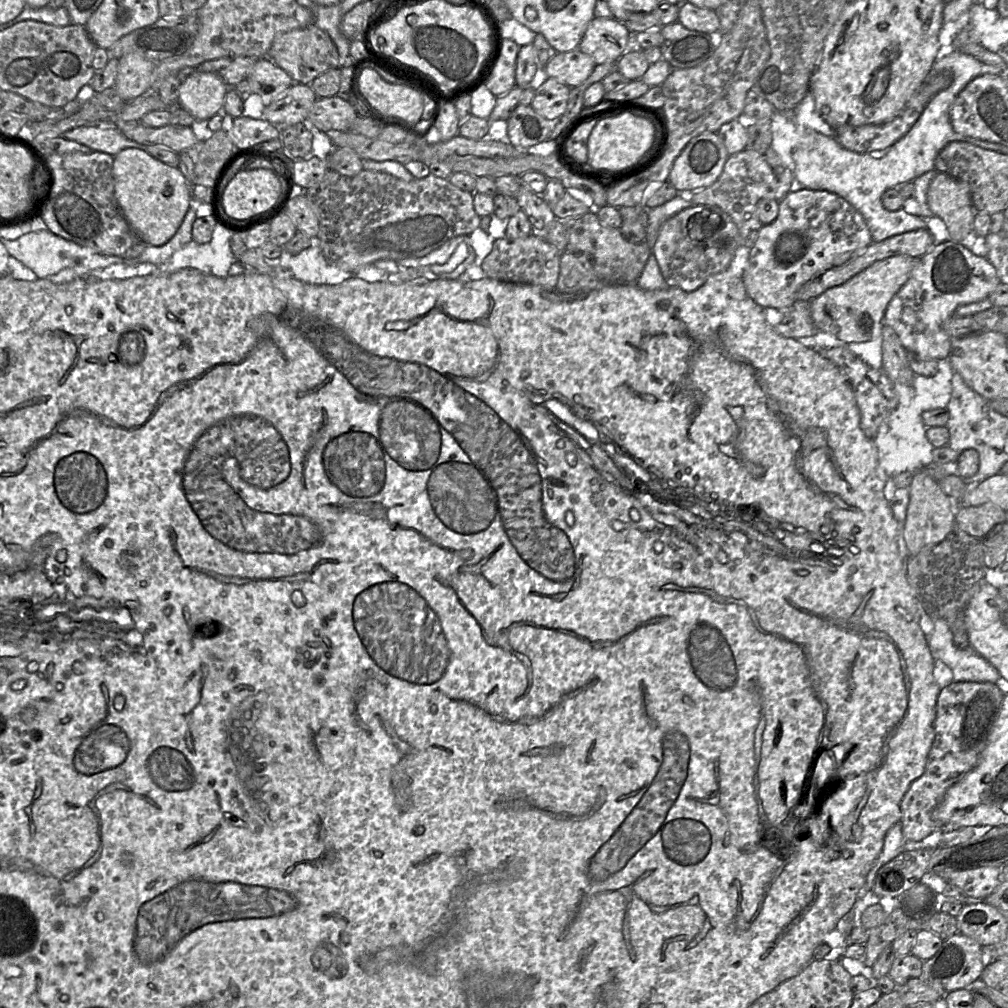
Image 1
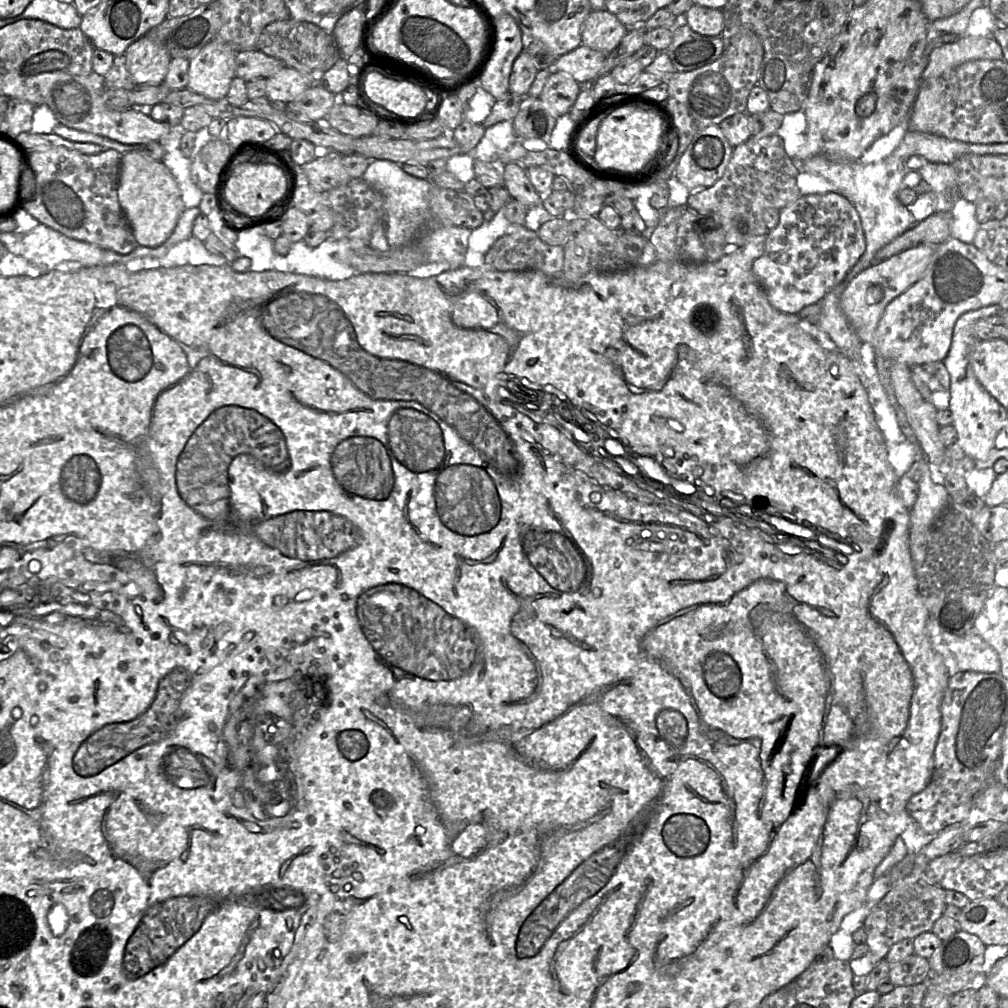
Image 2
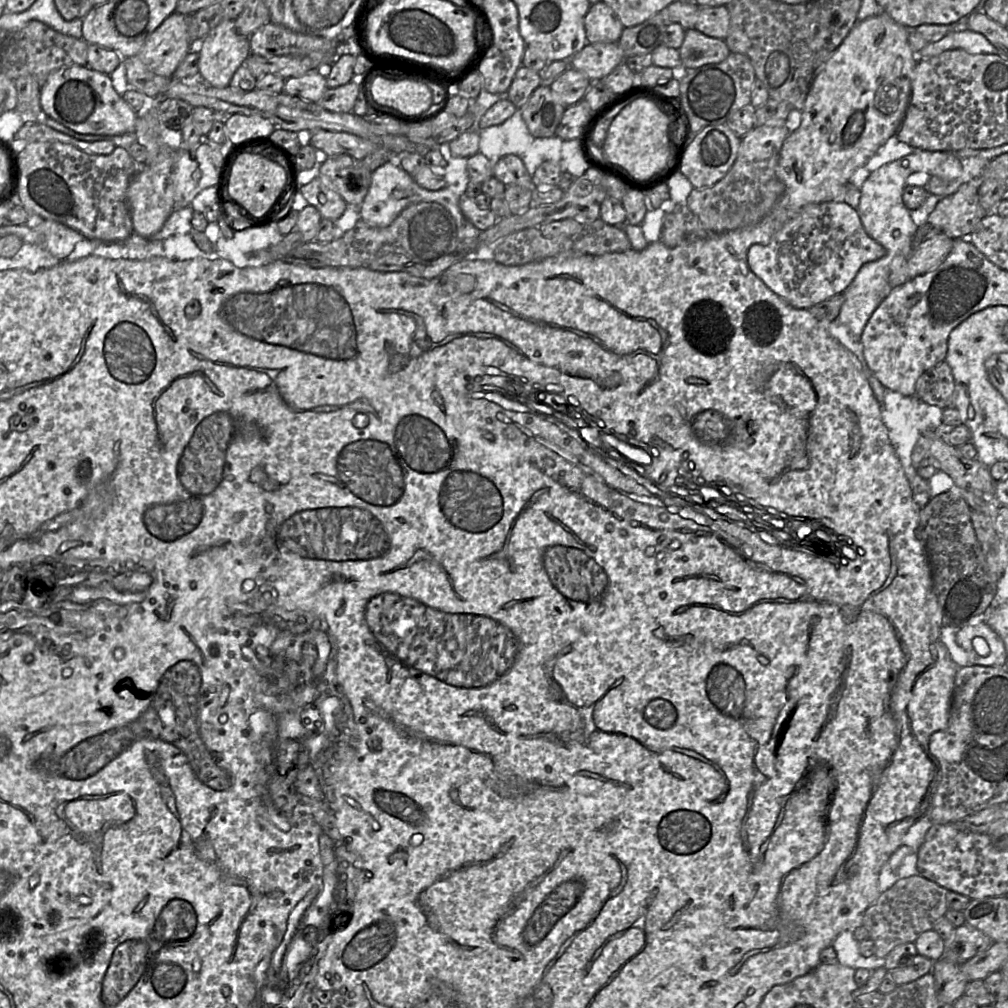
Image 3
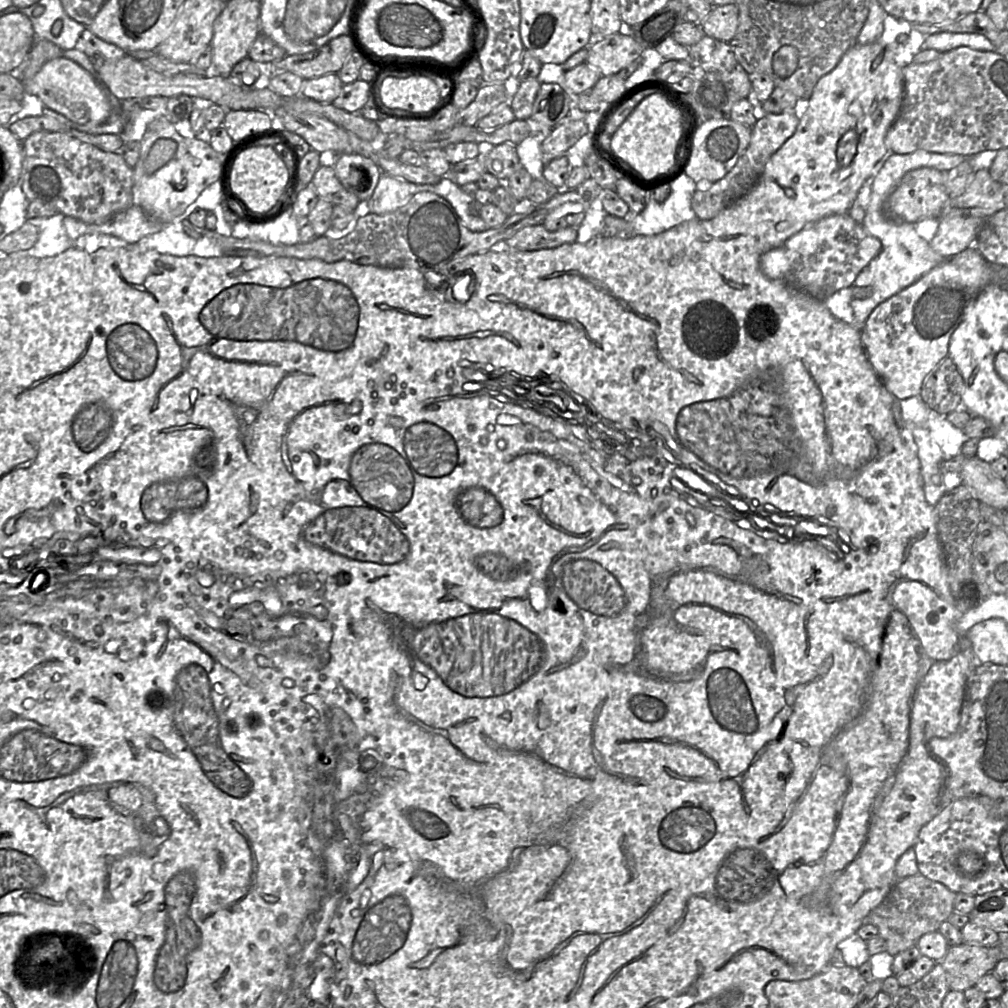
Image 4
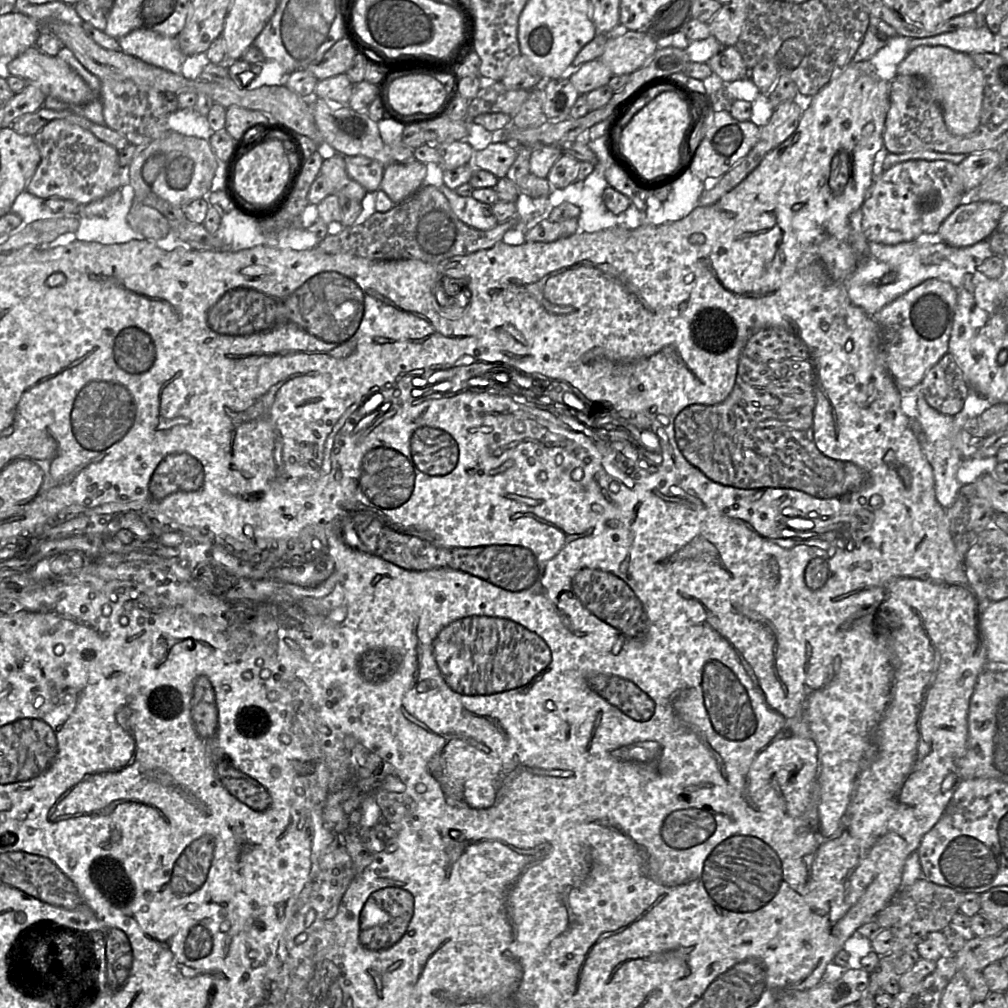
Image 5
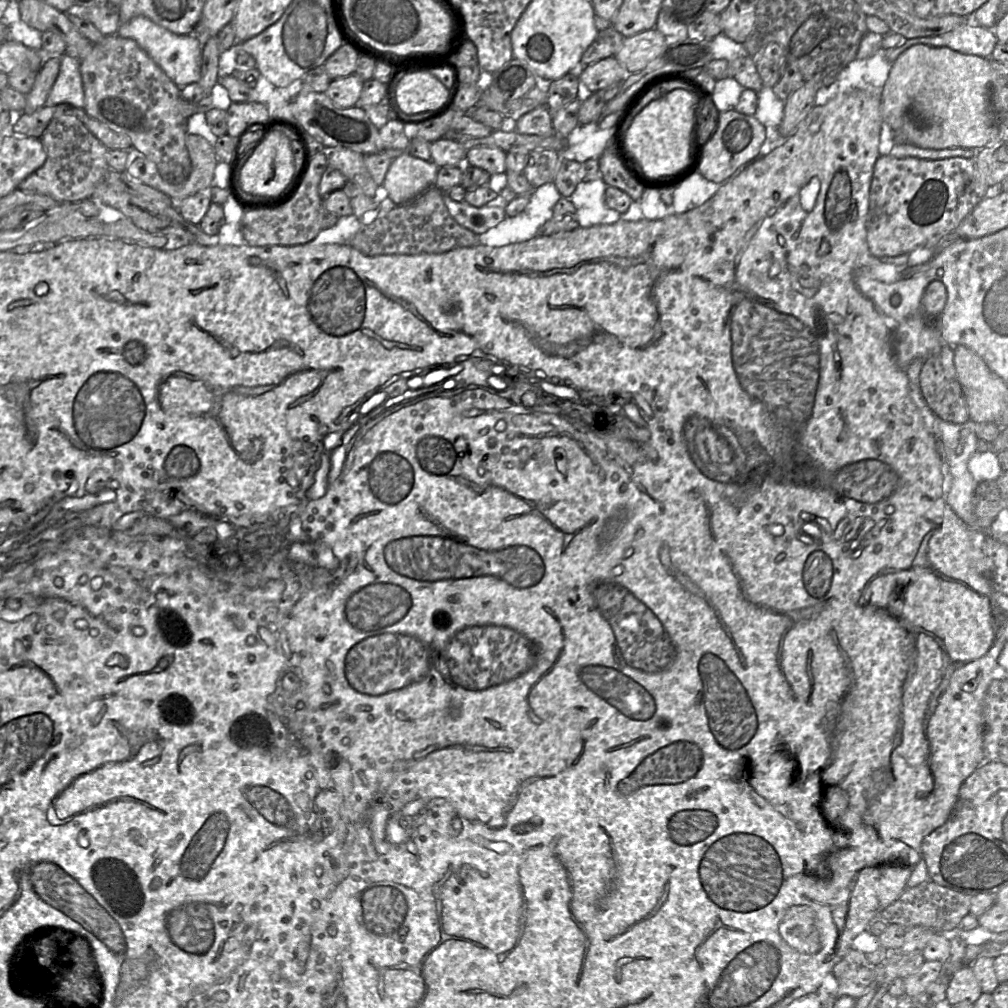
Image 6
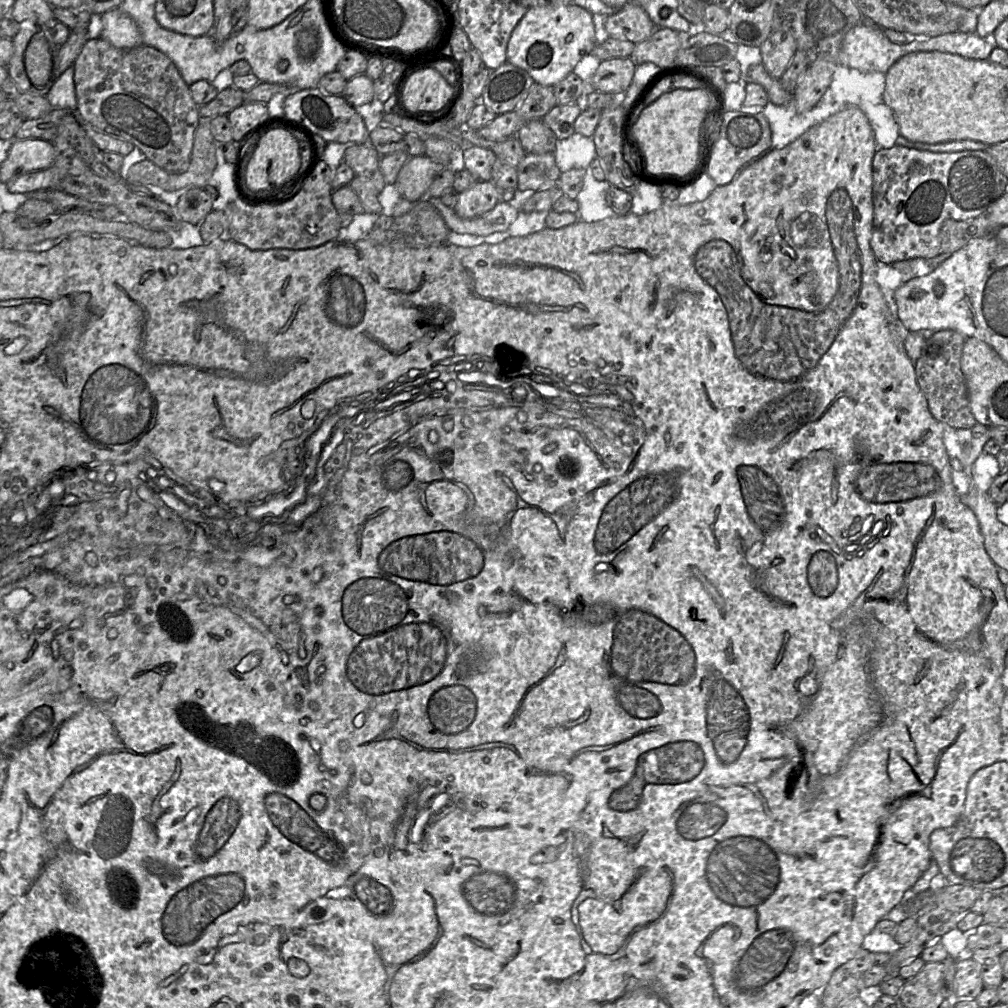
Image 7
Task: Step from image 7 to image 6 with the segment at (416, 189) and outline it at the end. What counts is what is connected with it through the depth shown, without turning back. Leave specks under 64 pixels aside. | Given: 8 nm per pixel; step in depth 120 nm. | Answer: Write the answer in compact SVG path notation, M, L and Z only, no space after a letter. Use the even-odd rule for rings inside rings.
M404 153L392 160L382 185L396 205L402 205L421 194L425 188L435 185L439 167L430 161L416 158L409 153Z

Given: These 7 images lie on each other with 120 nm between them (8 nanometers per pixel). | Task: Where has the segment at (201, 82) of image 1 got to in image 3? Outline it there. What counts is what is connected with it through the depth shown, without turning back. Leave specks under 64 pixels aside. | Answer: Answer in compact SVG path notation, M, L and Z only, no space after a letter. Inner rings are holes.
M225 20L197 45L197 52L200 79L209 86L225 88L251 54L250 41L237 31L235 21Z

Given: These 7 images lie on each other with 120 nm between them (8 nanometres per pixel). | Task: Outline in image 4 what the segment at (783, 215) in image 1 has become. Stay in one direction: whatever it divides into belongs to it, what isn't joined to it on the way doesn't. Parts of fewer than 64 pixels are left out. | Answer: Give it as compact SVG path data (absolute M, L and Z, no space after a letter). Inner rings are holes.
M848 213L835 214L805 227L781 246L764 253L760 257L760 268L770 279L784 281L816 299L825 300L836 291L851 287L857 275L881 252L881 249L881 242L868 234L862 224Z

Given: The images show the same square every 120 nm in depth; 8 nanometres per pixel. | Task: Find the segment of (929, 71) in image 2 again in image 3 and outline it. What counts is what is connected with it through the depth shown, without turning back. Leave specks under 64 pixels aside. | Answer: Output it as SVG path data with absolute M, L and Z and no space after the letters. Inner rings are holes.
M969 29L949 33L940 40L929 43L917 55L918 59L927 59L954 49L962 49L970 54L999 55L999 50L983 34Z

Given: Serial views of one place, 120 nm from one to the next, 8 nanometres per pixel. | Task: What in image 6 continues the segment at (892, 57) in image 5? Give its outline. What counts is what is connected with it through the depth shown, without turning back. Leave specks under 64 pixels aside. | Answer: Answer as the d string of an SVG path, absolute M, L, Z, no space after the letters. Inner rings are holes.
M884 55L855 59L843 69L835 82L818 89L815 106L825 105L840 92L855 89L864 90L872 96L881 98L892 64Z

